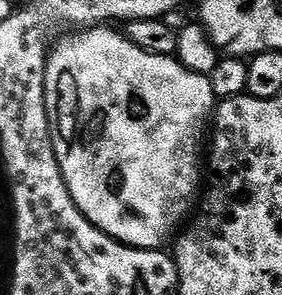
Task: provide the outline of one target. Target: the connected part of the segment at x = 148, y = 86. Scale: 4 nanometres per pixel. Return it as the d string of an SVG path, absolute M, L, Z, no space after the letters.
M93 27L88 31L85 42L69 49L65 53L65 70L57 81L57 105L55 101L55 133L60 144L56 146L57 162L65 176L71 197L83 211L83 215L95 227L104 233L135 249L157 251L169 241L169 236L181 225L181 220L189 213L197 192L201 189L201 144L205 141L205 128L209 125L209 116L213 113L213 104L217 97L213 94L213 85L202 72L188 69L181 61L172 56L161 56L152 51L143 50L129 40L124 32L116 33L113 27Z

